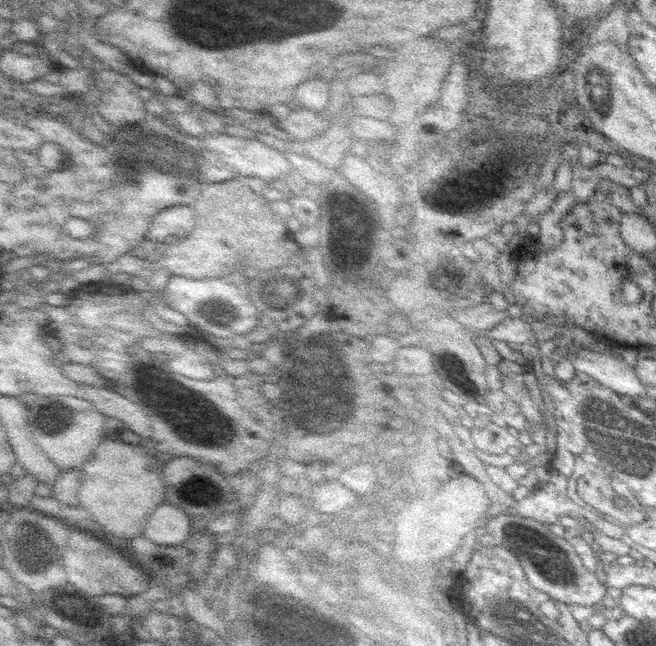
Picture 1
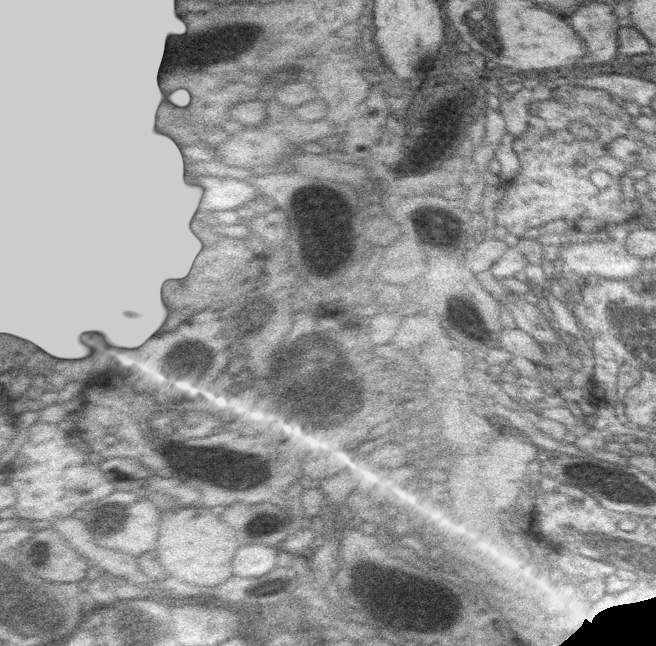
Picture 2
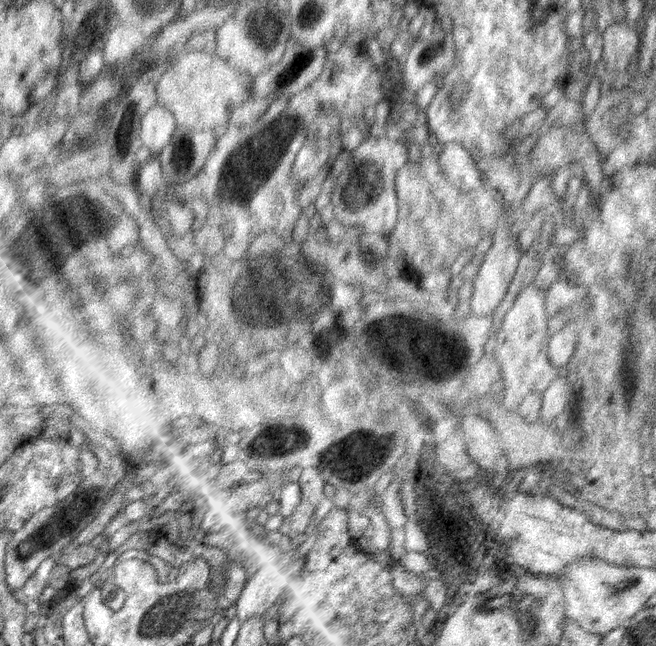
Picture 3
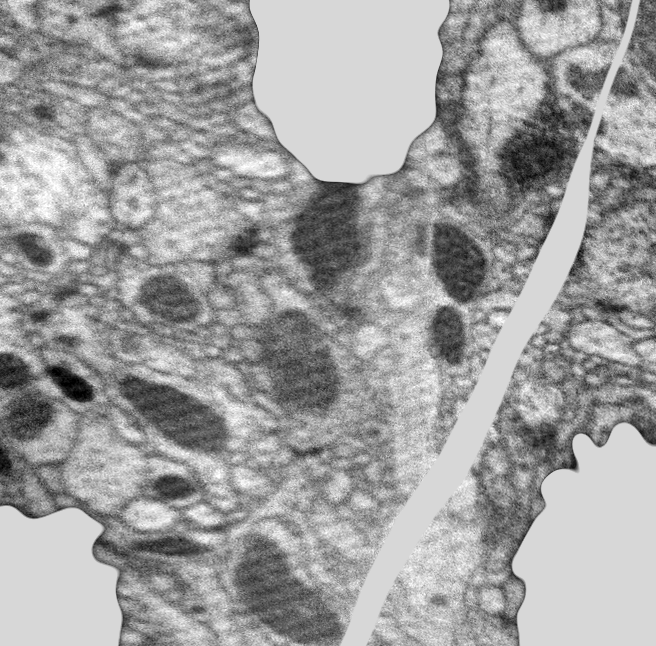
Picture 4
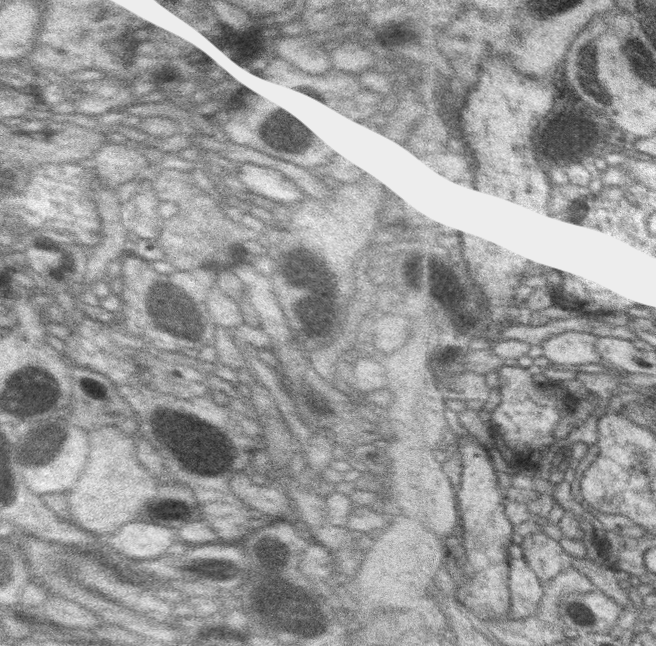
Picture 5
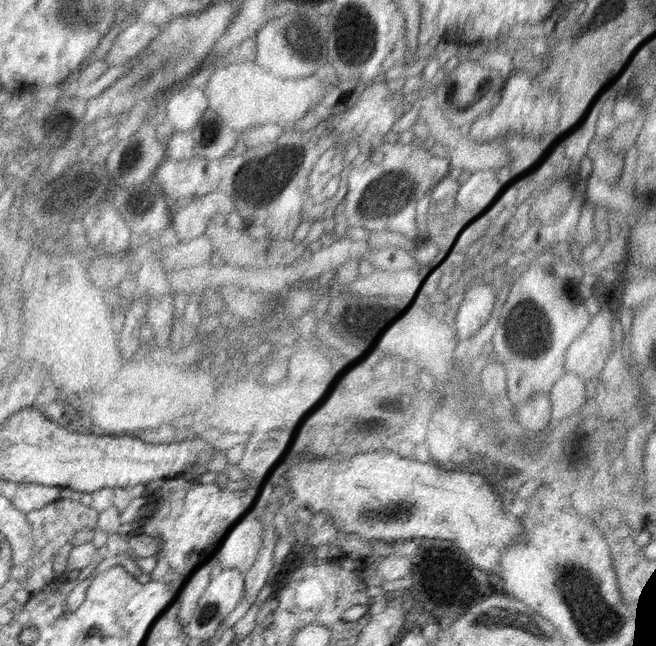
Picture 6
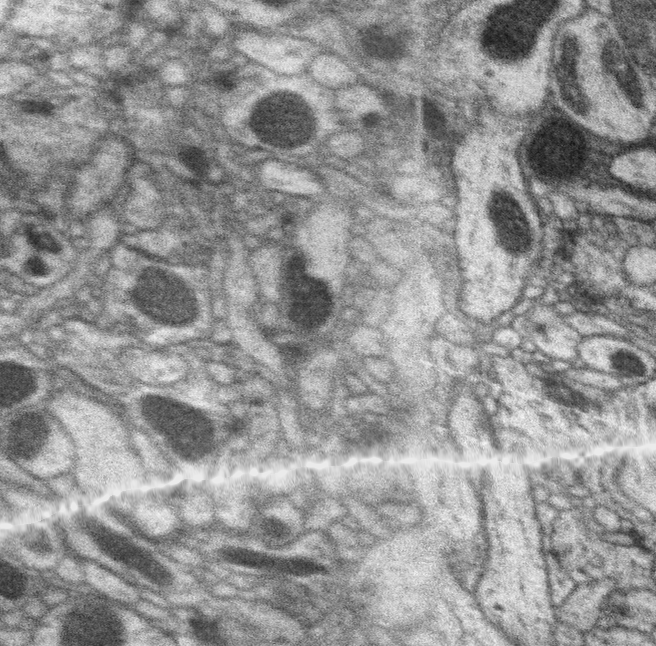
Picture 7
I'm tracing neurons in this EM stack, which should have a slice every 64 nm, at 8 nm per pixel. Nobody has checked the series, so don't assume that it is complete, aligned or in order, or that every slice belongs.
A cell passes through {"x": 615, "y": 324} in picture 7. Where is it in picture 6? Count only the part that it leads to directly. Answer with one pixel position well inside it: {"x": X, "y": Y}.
{"x": 255, "y": 579}

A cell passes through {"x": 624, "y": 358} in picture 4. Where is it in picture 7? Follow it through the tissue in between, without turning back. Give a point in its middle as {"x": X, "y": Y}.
{"x": 552, "y": 335}

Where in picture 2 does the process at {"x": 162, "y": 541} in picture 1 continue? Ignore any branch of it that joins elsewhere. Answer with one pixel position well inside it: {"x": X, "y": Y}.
{"x": 256, "y": 561}

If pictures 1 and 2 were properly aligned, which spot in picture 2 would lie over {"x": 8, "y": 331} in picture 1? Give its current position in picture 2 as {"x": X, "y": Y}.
{"x": 38, "y": 451}

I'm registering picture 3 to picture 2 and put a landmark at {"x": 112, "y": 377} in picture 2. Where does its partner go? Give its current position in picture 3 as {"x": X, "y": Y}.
{"x": 391, "y": 103}

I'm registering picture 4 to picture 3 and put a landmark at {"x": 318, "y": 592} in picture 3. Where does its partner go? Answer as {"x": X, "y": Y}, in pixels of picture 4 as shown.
{"x": 620, "y": 287}

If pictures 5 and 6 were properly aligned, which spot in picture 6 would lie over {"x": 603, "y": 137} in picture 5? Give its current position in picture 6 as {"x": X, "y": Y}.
{"x": 434, "y": 603}

